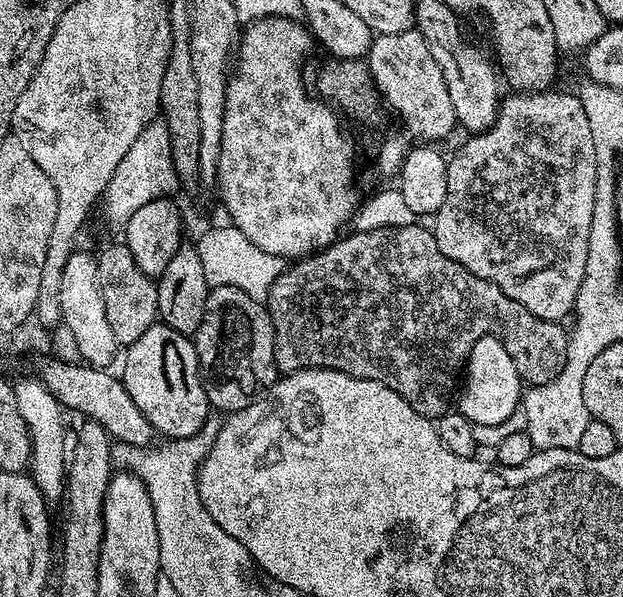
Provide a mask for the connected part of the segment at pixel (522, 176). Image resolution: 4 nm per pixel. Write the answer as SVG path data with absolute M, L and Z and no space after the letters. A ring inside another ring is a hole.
M558 89L509 93L501 101L496 123L483 134L465 137L460 151L447 159L446 200L435 212L434 233L442 256L462 264L474 276L498 284L508 299L518 300L534 316L560 324L573 313L586 273L590 226L598 195L598 153L582 102L575 93L563 94Z

